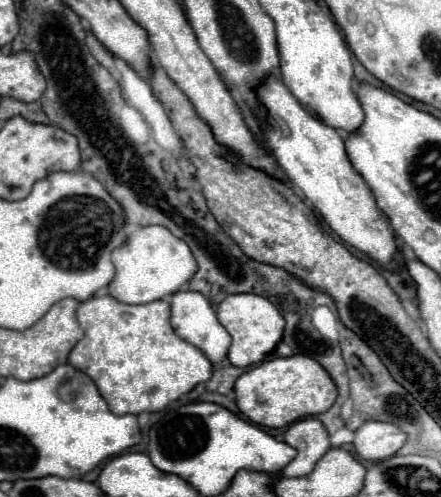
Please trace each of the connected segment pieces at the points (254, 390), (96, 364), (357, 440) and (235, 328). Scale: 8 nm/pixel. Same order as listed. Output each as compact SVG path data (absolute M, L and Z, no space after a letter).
M304 354L272 358L258 364L236 380L234 392L238 410L254 424L266 428L284 428L304 416L322 414L336 400L336 386L332 378L326 370L322 370L322 366L318 366L318 362L314 362L314 358L306 358Z
M100 296L82 302L78 306L76 318L84 330L84 338L72 348L68 362L94 380L98 392L108 402L108 408L114 414L140 414L162 410L168 402L178 400L196 384L208 382L212 376L212 362L206 358L206 354L174 334L170 326L170 304L166 300L130 306L114 300L112 296Z
M364 422L354 434L354 450L360 460L386 460L394 456L402 442L406 442L406 434L398 430L398 426L390 422Z
M232 294L228 298L224 298L218 308L216 308L216 316L220 320L220 324L228 330L228 334L232 336L232 344L228 350L228 360L238 366L238 368L246 368L250 364L262 362L282 340L282 330L284 330L284 318L278 312L278 308L256 294Z

